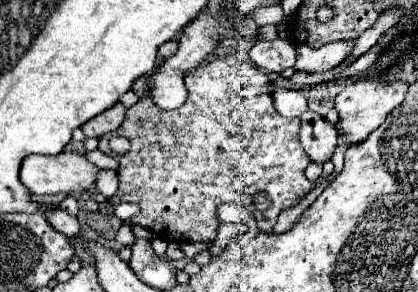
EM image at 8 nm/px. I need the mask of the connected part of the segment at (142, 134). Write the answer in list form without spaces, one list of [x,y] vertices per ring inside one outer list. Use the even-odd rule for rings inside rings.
[[[227,54],[227,56],[215,58],[215,60],[211,60],[211,62],[205,62],[203,66],[199,66],[199,68],[195,68],[195,70],[191,70],[191,72],[185,74],[185,86],[187,86],[189,96],[187,96],[187,102],[185,102],[181,108],[177,108],[177,110],[171,110],[171,112],[161,110],[161,108],[153,102],[151,96],[141,96],[135,106],[127,108],[127,116],[125,116],[125,122],[123,122],[123,124],[121,124],[115,132],[107,132],[105,136],[99,138],[99,150],[105,152],[105,154],[109,154],[109,156],[113,156],[113,152],[111,152],[111,148],[109,148],[109,140],[111,140],[113,136],[127,136],[127,138],[131,140],[131,150],[129,150],[127,154],[123,154],[123,156],[117,156],[117,162],[119,162],[119,168],[117,168],[117,174],[119,174],[119,192],[117,192],[117,196],[113,198],[111,204],[117,204],[117,202],[133,202],[133,204],[139,204],[141,210],[139,210],[139,214],[133,216],[133,224],[139,224],[139,226],[151,230],[157,238],[163,238],[163,240],[167,240],[167,242],[181,242],[181,244],[183,244],[183,242],[207,242],[207,244],[211,244],[211,242],[215,240],[215,236],[217,236],[217,226],[219,226],[219,222],[217,222],[217,218],[215,218],[215,210],[217,210],[217,206],[219,206],[221,202],[237,202],[237,204],[245,206],[245,208],[251,210],[251,214],[255,216],[259,230],[265,232],[265,234],[271,234],[279,212],[285,210],[285,208],[289,208],[289,206],[295,206],[295,204],[311,190],[313,182],[305,176],[305,168],[307,168],[307,164],[309,164],[309,158],[307,158],[305,150],[303,150],[301,144],[299,144],[299,136],[297,136],[297,134],[299,134],[299,118],[285,118],[285,116],[277,114],[277,110],[273,108],[271,94],[267,92],[269,84],[273,84],[273,82],[269,80],[269,76],[267,76],[265,72],[261,72],[255,64],[243,62],[243,60],[239,60],[235,54]],[[257,194],[269,196],[269,208],[267,208],[267,210],[259,210],[259,208],[255,206],[253,200],[255,200]]]

